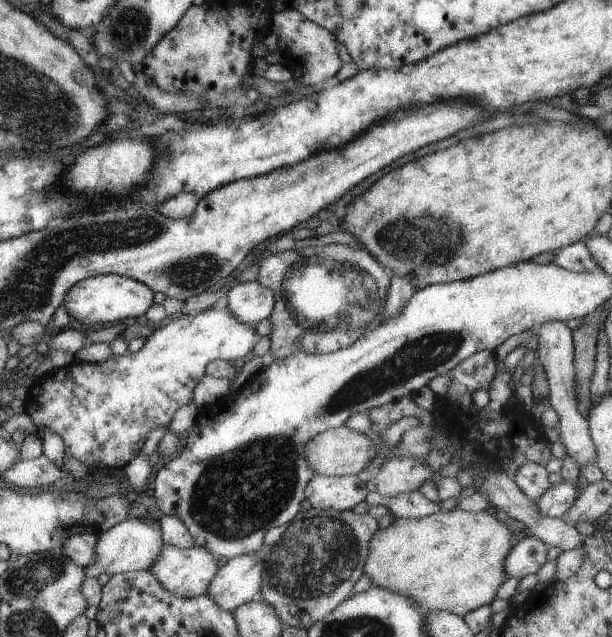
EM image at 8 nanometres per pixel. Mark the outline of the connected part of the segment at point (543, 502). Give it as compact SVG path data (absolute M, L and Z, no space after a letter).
M561 479L549 485L549 488L535 501L539 514L548 517L561 517L577 498L582 483L573 484Z

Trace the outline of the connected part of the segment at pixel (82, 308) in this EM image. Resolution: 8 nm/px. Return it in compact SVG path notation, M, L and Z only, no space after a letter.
M101 274L85 278L71 284L65 292L61 304L69 314L73 325L82 329L89 329L92 324L106 326L116 324L123 318L135 318L144 312L153 303L153 291L142 282L117 274Z

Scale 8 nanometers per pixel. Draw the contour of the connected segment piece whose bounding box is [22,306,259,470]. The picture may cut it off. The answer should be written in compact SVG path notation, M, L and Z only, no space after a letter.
M226 306L184 315L155 327L136 352L126 350L121 354L111 354L105 361L97 363L73 360L70 364L34 378L31 386L26 388L22 400L23 411L36 428L35 435L39 439L43 432L52 432L63 440L67 458L73 457L96 470L120 469L139 452L153 428L165 428L177 408L192 401L193 388L199 378L206 374L206 364L217 359L225 362L237 360L253 348L258 338L254 325L237 322Z

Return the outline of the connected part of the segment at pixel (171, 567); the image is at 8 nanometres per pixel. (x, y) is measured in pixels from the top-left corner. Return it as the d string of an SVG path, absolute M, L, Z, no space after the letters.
M164 544L159 552L159 558L148 569L167 592L177 598L189 598L205 595L205 590L207 590L209 582L213 580L218 568L216 558L213 558L207 550L199 548L196 544L186 549Z

